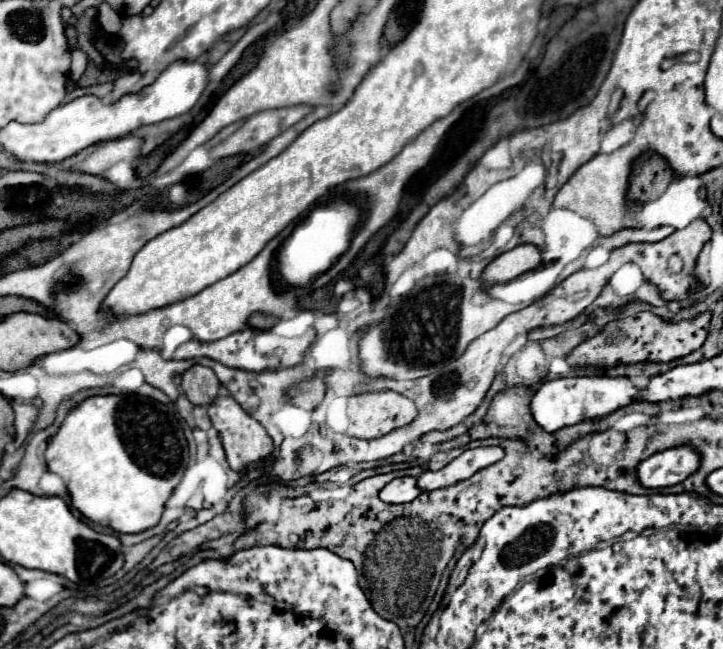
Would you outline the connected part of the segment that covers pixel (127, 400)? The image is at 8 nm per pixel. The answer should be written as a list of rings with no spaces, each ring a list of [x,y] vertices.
[[[94,395],[70,409],[58,433],[48,441],[44,459],[48,471],[64,479],[72,505],[84,517],[94,523],[110,519],[110,527],[118,533],[140,533],[160,521],[164,503],[186,469],[188,445],[170,405],[142,395]]]

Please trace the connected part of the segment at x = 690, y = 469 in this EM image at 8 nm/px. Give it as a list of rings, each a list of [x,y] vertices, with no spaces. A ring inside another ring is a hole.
[[[678,445],[654,453],[638,465],[638,479],[644,487],[662,489],[682,483],[698,471],[700,453],[692,445]]]

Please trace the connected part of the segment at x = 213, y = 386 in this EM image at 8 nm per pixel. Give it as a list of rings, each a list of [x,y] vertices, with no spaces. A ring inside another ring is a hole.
[[[192,365],[182,375],[182,391],[194,405],[210,405],[220,391],[220,381],[210,367]]]

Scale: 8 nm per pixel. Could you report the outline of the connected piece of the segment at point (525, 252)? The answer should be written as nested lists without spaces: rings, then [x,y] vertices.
[[[518,245],[512,251],[506,251],[506,253],[498,255],[496,259],[492,259],[486,265],[486,269],[482,271],[482,281],[490,283],[490,285],[508,283],[508,281],[516,279],[518,275],[540,267],[540,263],[542,263],[542,259],[540,259],[538,247]]]

